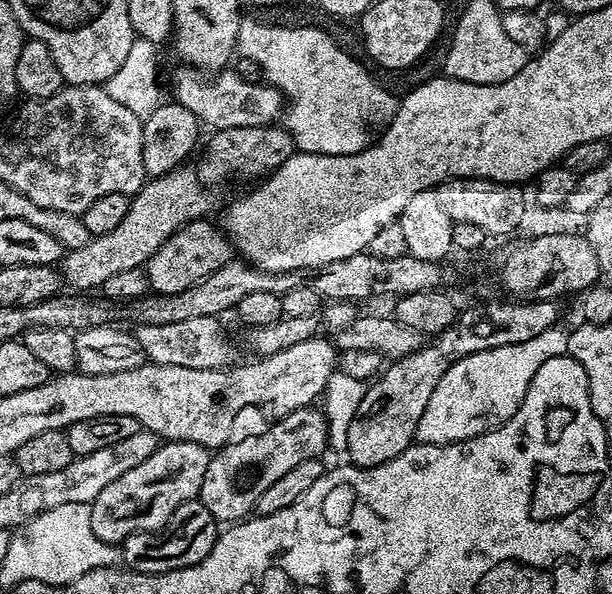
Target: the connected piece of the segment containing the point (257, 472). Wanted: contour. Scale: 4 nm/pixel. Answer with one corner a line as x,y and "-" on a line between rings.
315,406
293,410
293,414
281,418
269,430
257,432
253,438
245,438
245,442
235,440
218,449
212,455
209,466
205,470
205,482
201,482
201,490
197,498
205,506
205,510
213,514
215,520
220,522
242,521
254,513
257,498
261,498
261,494
265,494
265,490
269,490
269,486
273,486
277,478
289,474
289,470
293,470
293,466
299,465
300,462
320,459
324,455
322,452
328,451
328,448
327,418
322,411

